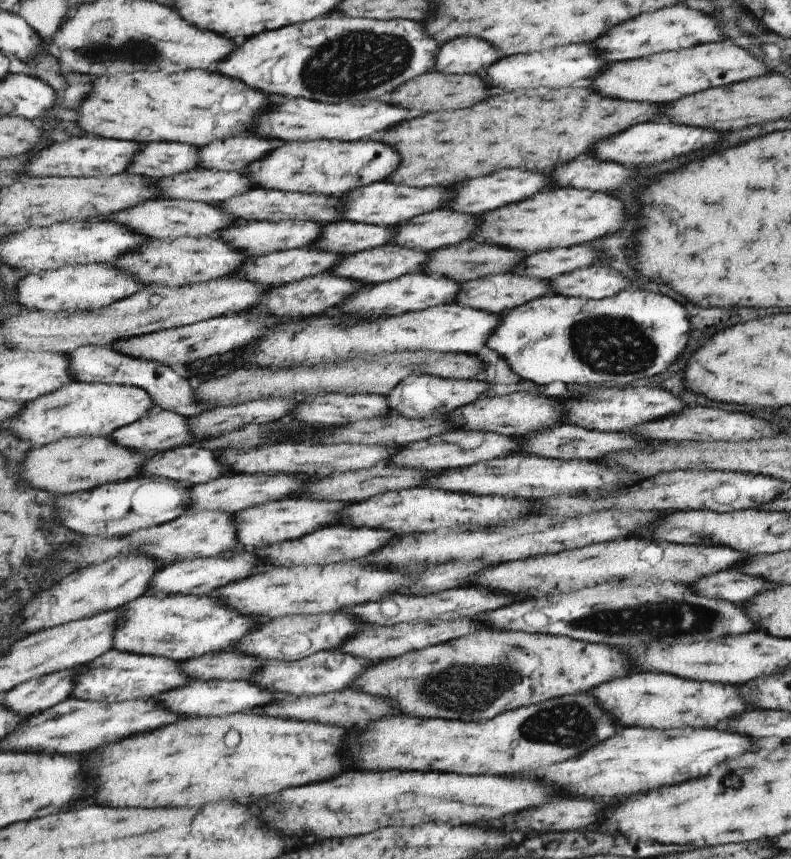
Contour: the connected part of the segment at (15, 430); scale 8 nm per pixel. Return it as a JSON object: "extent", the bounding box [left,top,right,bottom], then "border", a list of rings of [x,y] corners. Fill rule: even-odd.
{"extent":[1,380,153,447],"border":[[[72,380],[56,391],[23,403],[21,410],[1,428],[23,442],[29,442],[32,447],[51,444],[57,442],[57,439],[67,437],[107,437],[113,430],[145,416],[153,405],[148,393],[133,385],[119,386]]]}

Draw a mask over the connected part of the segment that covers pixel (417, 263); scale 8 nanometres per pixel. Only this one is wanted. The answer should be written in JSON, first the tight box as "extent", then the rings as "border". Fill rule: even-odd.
{"extent":[329,242,427,285],"border":[[[391,242],[377,248],[341,255],[341,260],[329,273],[362,285],[377,284],[413,271],[421,272],[425,256],[427,252],[403,248]]]}

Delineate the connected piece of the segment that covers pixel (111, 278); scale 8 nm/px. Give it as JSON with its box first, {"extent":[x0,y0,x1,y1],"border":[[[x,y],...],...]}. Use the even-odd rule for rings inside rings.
{"extent":[13,263,143,311],"border":[[[89,263],[63,265],[57,270],[43,271],[40,273],[28,273],[17,282],[17,288],[13,290],[13,308],[27,310],[49,311],[96,311],[113,302],[117,302],[139,292],[143,284],[139,284],[129,274],[123,274],[119,270],[113,270],[111,264]]]}

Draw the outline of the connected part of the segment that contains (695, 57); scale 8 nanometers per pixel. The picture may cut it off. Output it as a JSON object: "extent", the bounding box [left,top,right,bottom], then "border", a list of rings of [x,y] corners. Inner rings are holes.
{"extent":[593,42,769,104],"border":[[[733,42],[699,44],[675,51],[653,53],[623,62],[607,63],[603,72],[593,80],[593,88],[603,96],[613,96],[621,100],[647,100],[653,104],[669,104],[681,96],[691,96],[699,90],[735,84],[741,80],[751,80],[769,74],[767,66],[751,56],[747,50]]]}

